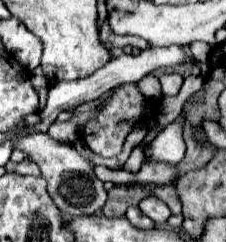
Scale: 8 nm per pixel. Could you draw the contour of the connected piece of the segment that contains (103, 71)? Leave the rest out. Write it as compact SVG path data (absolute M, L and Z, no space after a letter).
M152 47L152 49L146 49L142 51L140 55L120 55L120 57L114 57L110 59L104 67L100 67L96 73L92 73L90 77L84 77L84 79L78 79L78 81L60 81L56 85L50 87L50 93L48 93L48 103L46 107L40 111L42 115L42 123L36 125L36 127L30 127L30 131L42 131L46 133L48 127L56 121L58 113L64 111L64 109L76 109L78 105L82 103L90 103L90 101L96 101L98 97L102 97L106 91L110 91L112 87L116 85L124 85L124 83L136 83L140 81L144 75L148 75L150 71L158 69L158 67L170 67L170 65L176 65L176 63L184 63L186 61L186 53L182 51L182 47Z

